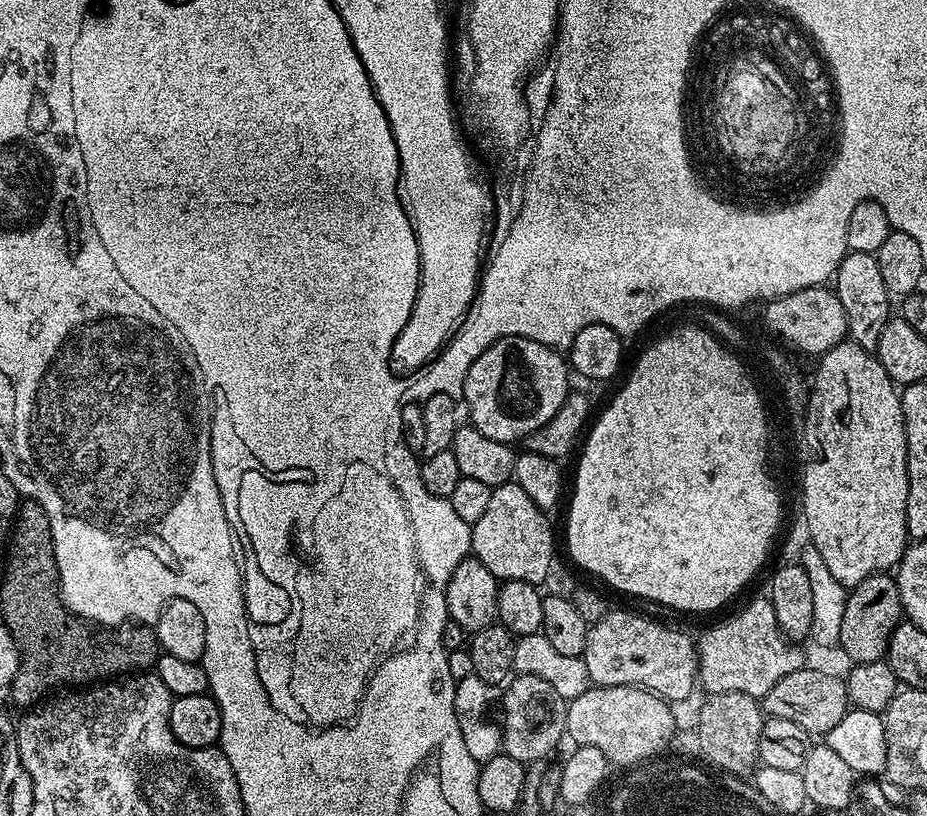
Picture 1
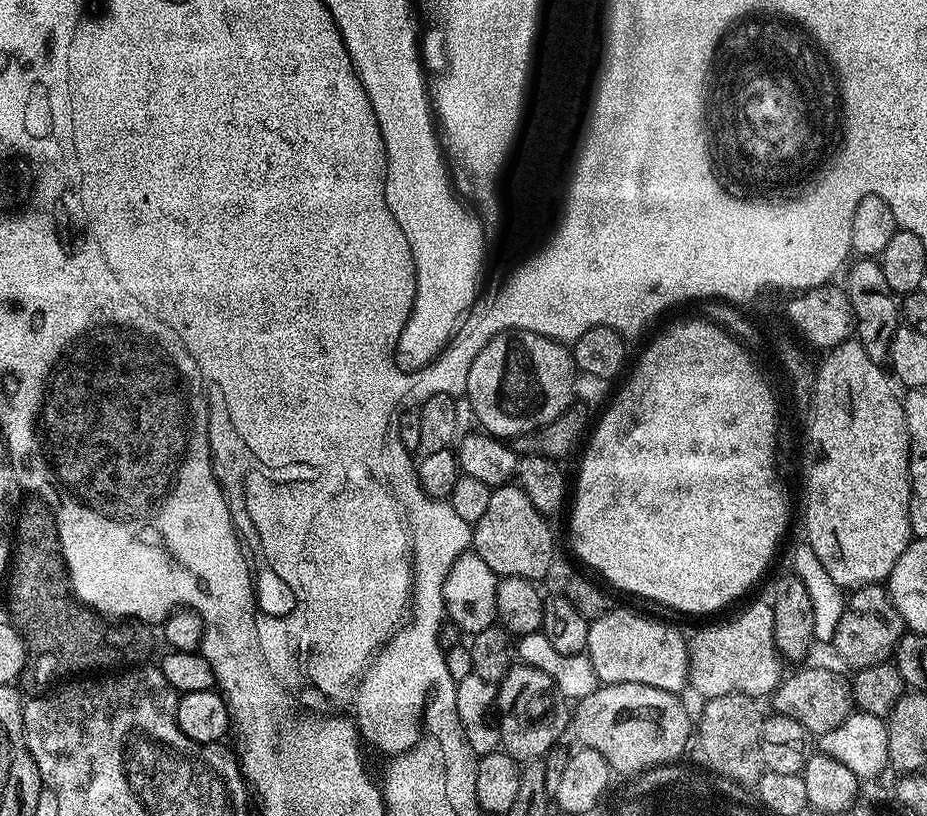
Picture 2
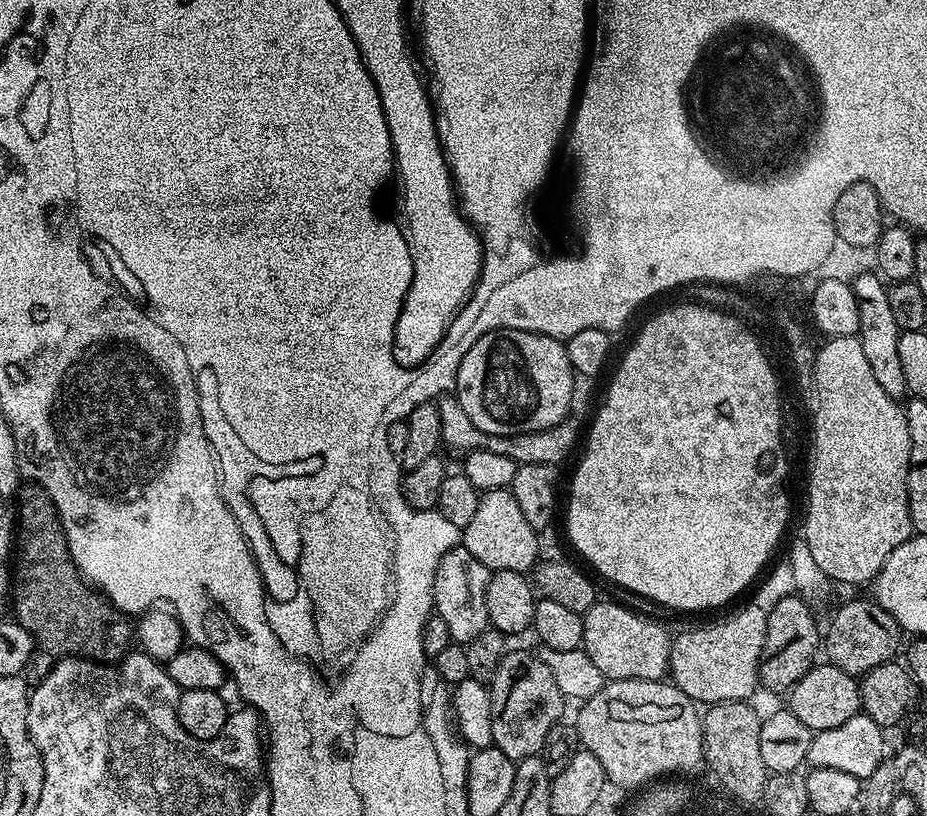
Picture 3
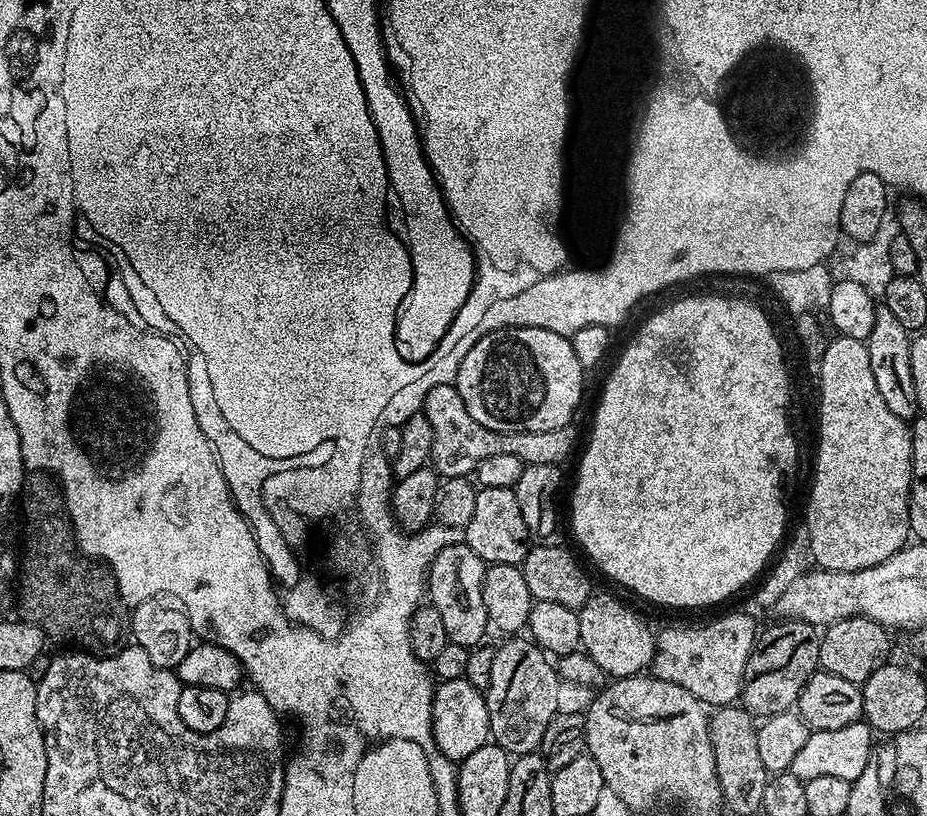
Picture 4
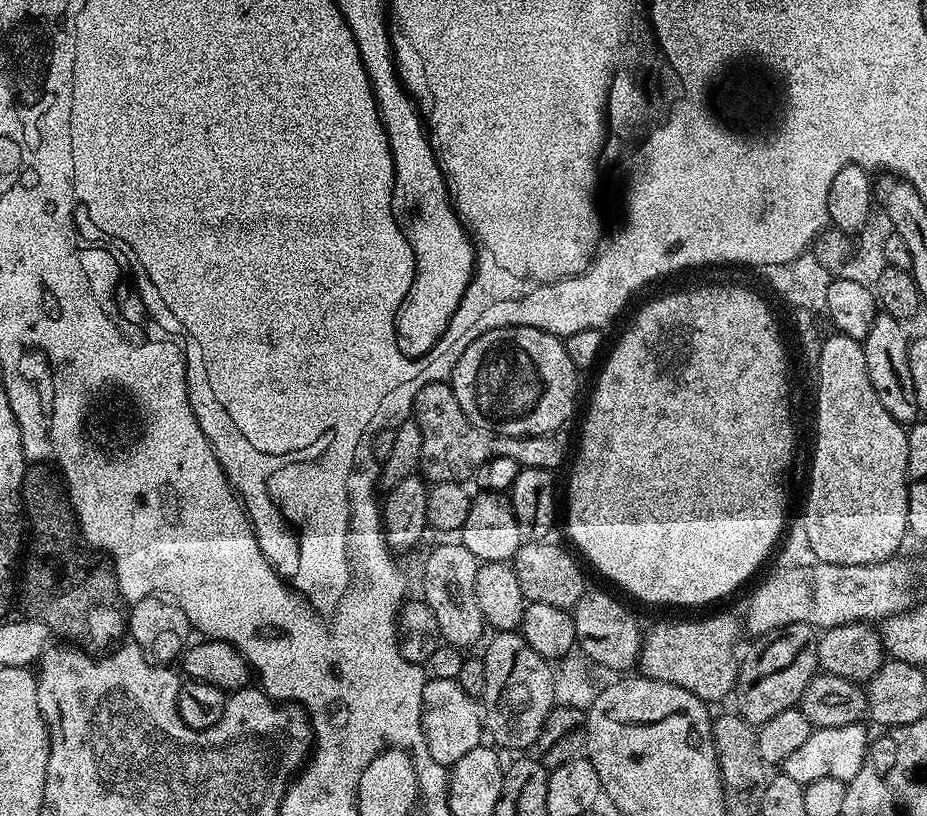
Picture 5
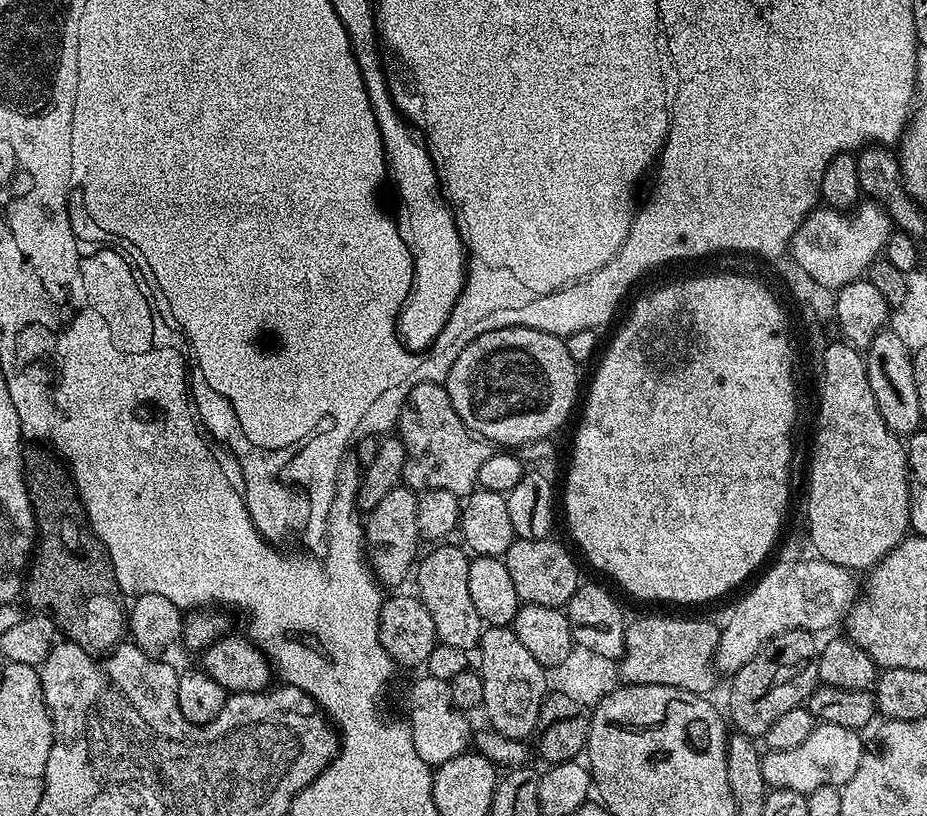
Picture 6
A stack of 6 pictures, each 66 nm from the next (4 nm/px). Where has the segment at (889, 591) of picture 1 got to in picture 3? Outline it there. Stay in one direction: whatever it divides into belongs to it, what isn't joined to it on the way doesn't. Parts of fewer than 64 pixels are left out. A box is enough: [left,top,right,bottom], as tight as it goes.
[822,599,902,678]

